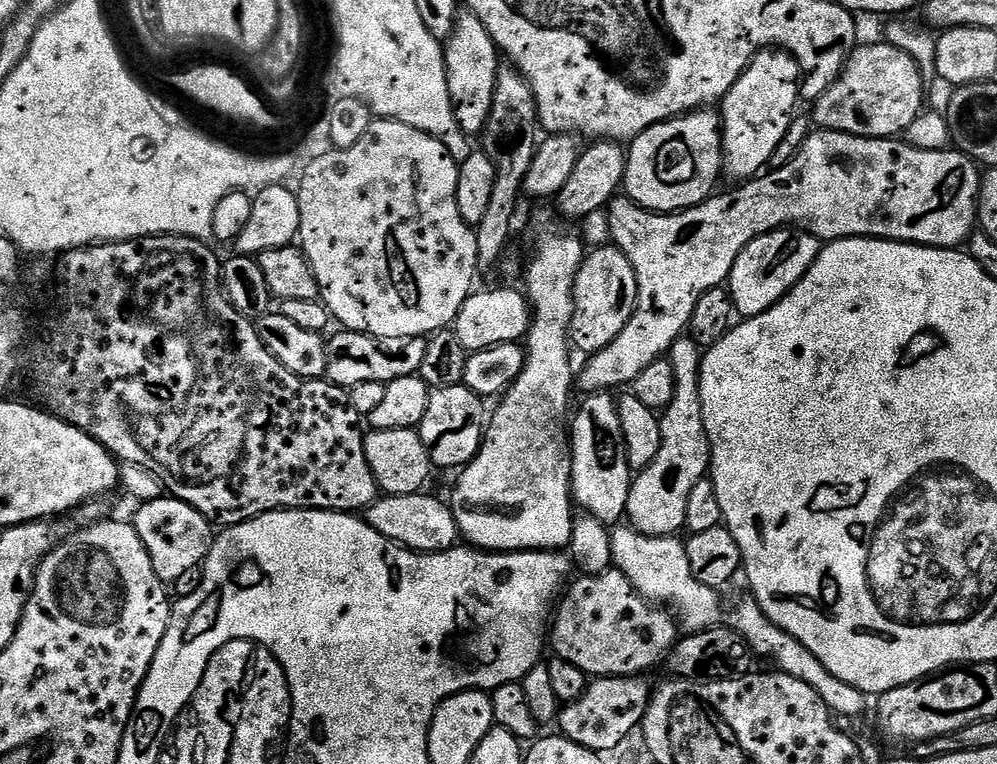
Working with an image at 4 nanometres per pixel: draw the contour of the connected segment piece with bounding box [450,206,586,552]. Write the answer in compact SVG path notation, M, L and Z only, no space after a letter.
M548 206L537 207L540 209L532 216L532 257L529 258L528 264L526 260L526 271L523 273L523 287L532 310L532 325L528 327L526 337L524 369L503 393L496 413L493 416L491 413L480 451L472 461L464 465L459 473L460 481L452 492L452 500L450 499L450 507L461 537L471 547L485 552L564 550L567 549L572 533L572 453L570 428L566 421L570 416L568 399L572 396L572 388L574 392L574 368L572 372L572 360L568 357L568 352L570 353L572 331L574 278L586 255L586 245L577 233L575 236L568 229L571 227L567 223L558 219L557 213L551 207L544 207Z

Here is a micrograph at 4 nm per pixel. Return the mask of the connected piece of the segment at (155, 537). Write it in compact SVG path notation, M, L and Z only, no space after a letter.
M175 498L160 499L146 500L139 505L134 527L150 554L150 562L154 562L154 574L158 574L165 585L172 586L175 580L182 579L187 572L195 573L203 565L212 549L214 528L194 506Z

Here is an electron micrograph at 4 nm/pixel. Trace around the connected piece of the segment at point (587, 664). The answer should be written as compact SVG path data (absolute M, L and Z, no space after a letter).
M615 566L607 568L597 576L581 575L576 579L580 580L573 579L572 589L570 584L563 593L550 624L550 648L556 651L553 653L559 659L578 666L589 678L640 676L665 663L666 657L676 647L678 639L677 621L671 611L645 600L630 582L630 578L626 578L626 574L622 574Z

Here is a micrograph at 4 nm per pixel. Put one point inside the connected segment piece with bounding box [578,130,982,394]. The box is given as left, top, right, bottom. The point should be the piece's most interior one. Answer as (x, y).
(839, 185)

